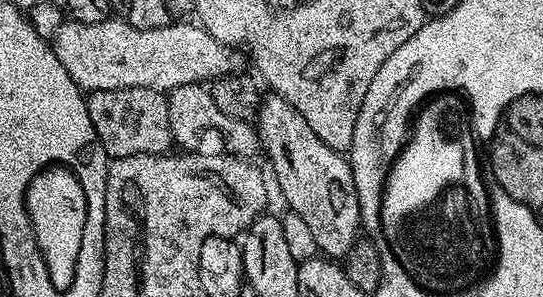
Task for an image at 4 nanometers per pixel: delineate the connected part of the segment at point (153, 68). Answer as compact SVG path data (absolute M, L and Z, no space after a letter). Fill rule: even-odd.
M67 20L54 38L57 60L84 92L134 86L170 92L185 84L207 84L226 75L238 75L243 70L244 51L223 46L198 24L190 26L190 21L175 20L165 28L138 30L126 20L115 21L81 24Z

